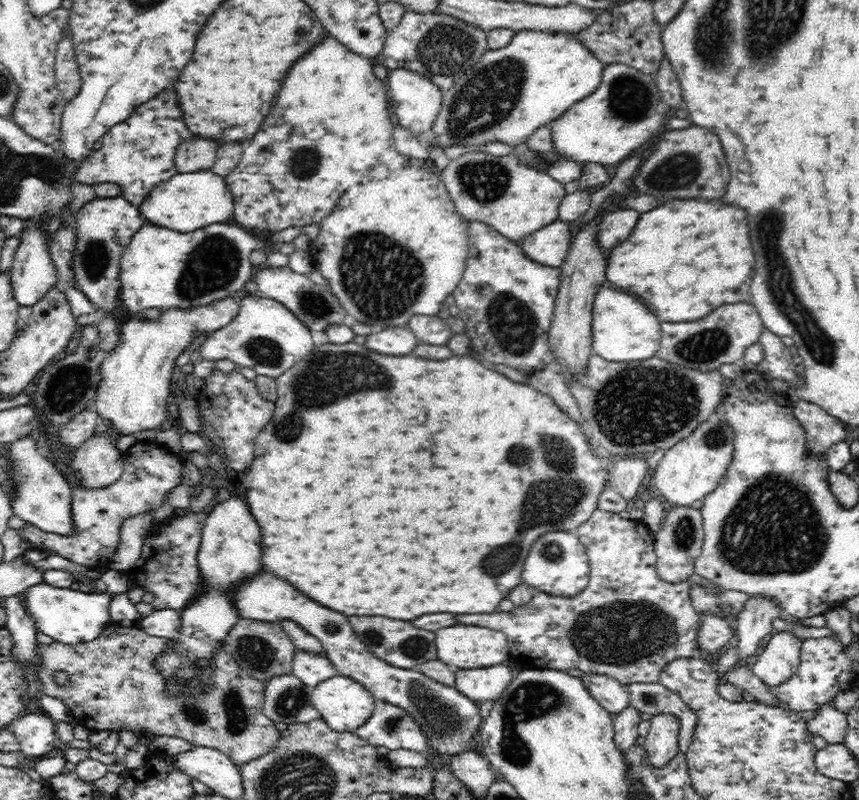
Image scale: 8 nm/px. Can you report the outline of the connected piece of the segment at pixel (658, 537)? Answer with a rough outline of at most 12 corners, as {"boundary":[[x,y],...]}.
{"boundary":[[666,505],[653,533],[659,577],[688,581],[702,550],[698,505]]}

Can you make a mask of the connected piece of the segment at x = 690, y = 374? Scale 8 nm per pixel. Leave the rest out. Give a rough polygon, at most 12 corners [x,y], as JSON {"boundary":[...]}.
{"boundary":[[590,355],[570,383],[608,455],[668,450],[716,412],[723,377]]}

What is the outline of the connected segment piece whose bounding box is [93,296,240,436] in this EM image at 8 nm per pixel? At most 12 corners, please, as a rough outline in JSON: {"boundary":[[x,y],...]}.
{"boundary":[[240,308],[132,316],[103,353],[93,408],[128,436],[168,418],[175,360]]}

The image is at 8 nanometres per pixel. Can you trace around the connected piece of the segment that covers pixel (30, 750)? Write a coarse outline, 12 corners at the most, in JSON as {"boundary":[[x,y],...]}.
{"boundary":[[27,712],[7,729],[34,759],[55,753],[55,720]]}

